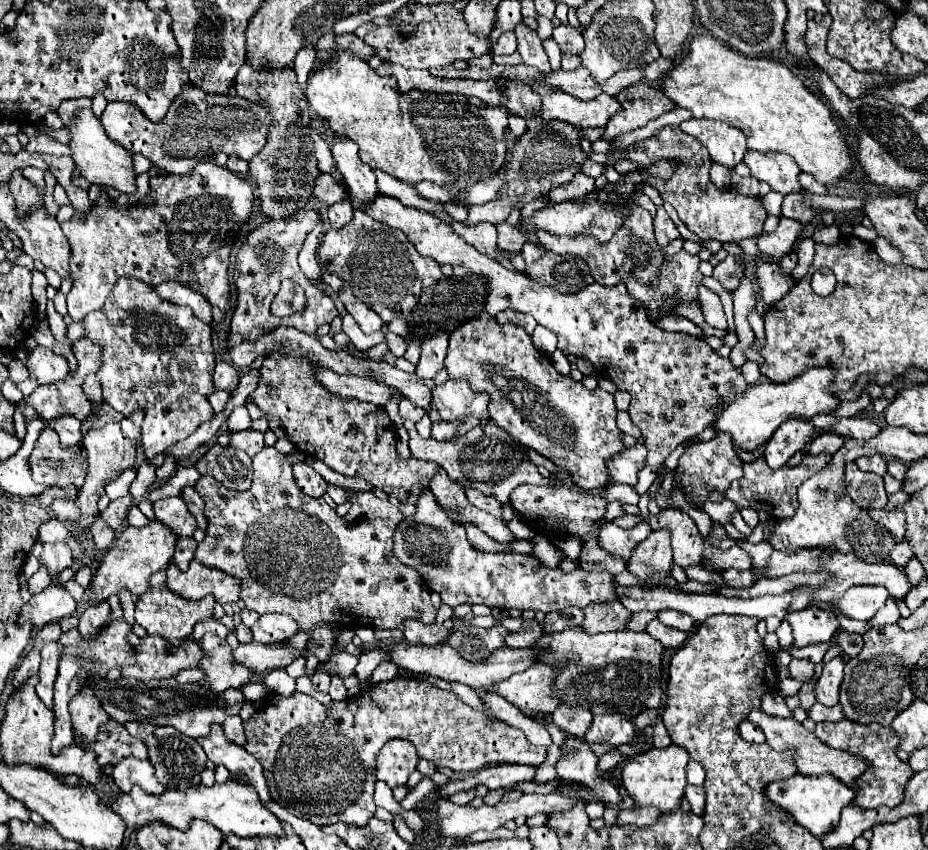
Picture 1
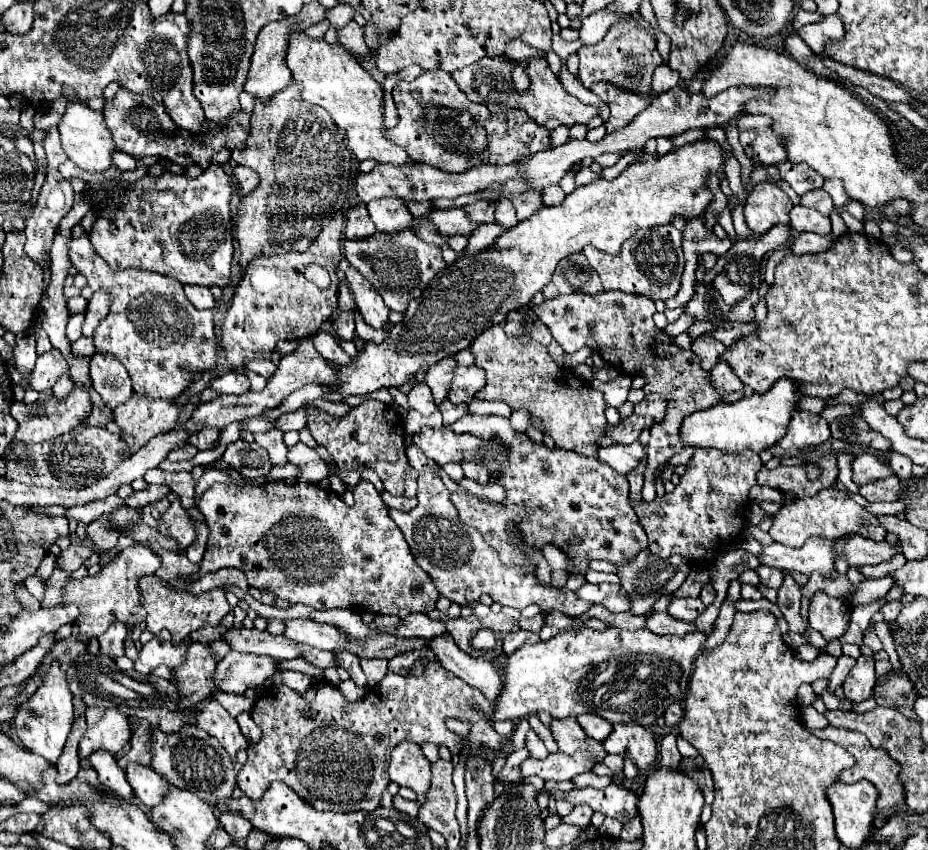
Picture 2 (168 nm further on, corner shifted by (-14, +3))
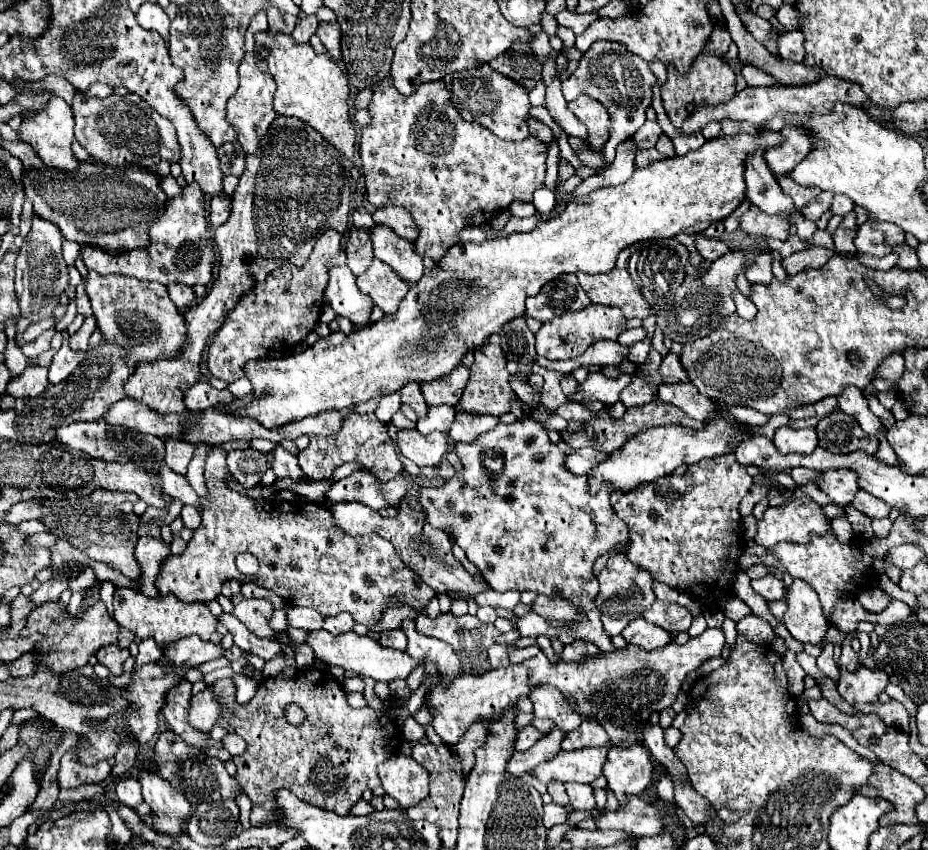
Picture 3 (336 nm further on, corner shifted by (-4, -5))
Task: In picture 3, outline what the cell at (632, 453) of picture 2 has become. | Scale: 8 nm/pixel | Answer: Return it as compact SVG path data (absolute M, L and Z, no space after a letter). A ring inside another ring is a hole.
M581 448L581 450L573 450L571 454L565 456L565 468L577 476L587 474L593 466L597 466L601 460L605 460L607 454L597 452L593 448Z

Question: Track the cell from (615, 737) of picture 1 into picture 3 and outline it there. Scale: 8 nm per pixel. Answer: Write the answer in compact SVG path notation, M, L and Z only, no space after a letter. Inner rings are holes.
M613 746L603 766L609 790L621 804L627 796L639 796L653 780L653 762L645 746Z

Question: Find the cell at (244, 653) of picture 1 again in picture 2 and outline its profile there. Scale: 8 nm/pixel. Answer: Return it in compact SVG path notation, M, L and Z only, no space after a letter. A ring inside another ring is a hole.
M231 650L215 670L215 682L219 684L221 692L235 692L245 694L249 688L247 684L263 684L271 678L279 668L279 662L271 656L257 656L257 654L243 654Z

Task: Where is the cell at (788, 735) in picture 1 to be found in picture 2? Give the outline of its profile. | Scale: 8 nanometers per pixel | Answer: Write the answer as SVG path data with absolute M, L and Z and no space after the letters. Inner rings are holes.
M827 726L823 730L817 730L817 738L823 738L823 740L831 740L835 744L839 744L841 748L847 748L847 752L851 752L851 756L855 756L855 766L853 768L847 768L843 772L839 772L839 780L845 782L845 784L853 784L857 780L869 780L871 784L875 784L875 788L879 788L879 800L877 800L877 808L881 810L889 810L893 806L899 806L899 804L905 804L905 790L899 782L899 764L895 760L889 758L889 754L885 750L877 750L869 744L869 740L859 734L859 732L851 732L851 730L843 730L843 728L833 728L833 726Z

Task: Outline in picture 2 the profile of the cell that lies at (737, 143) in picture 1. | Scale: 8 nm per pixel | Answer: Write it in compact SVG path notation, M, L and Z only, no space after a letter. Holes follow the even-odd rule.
M739 116L737 120L731 120L729 124L739 126L739 130L743 128L755 128L755 132L759 132L759 136L755 136L755 144L751 144L753 152L755 152L755 160L759 160L759 164L779 164L787 158L783 144L779 142L779 138L773 134L771 130L771 120L767 116Z

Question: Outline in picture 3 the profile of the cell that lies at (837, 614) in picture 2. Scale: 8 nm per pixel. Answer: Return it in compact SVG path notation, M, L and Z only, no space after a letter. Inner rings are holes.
M793 580L785 600L787 612L783 614L783 624L789 634L803 644L821 644L829 622L821 612L821 604L813 588L809 588L805 580Z

